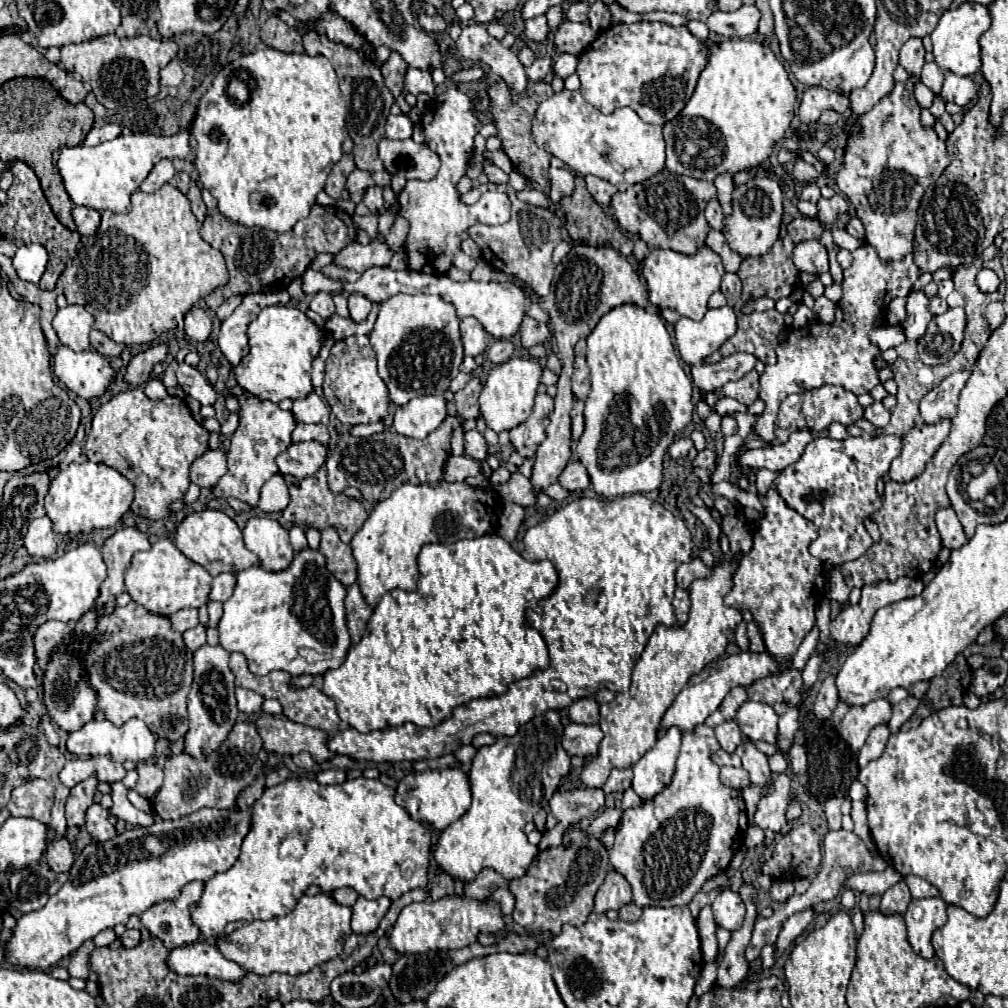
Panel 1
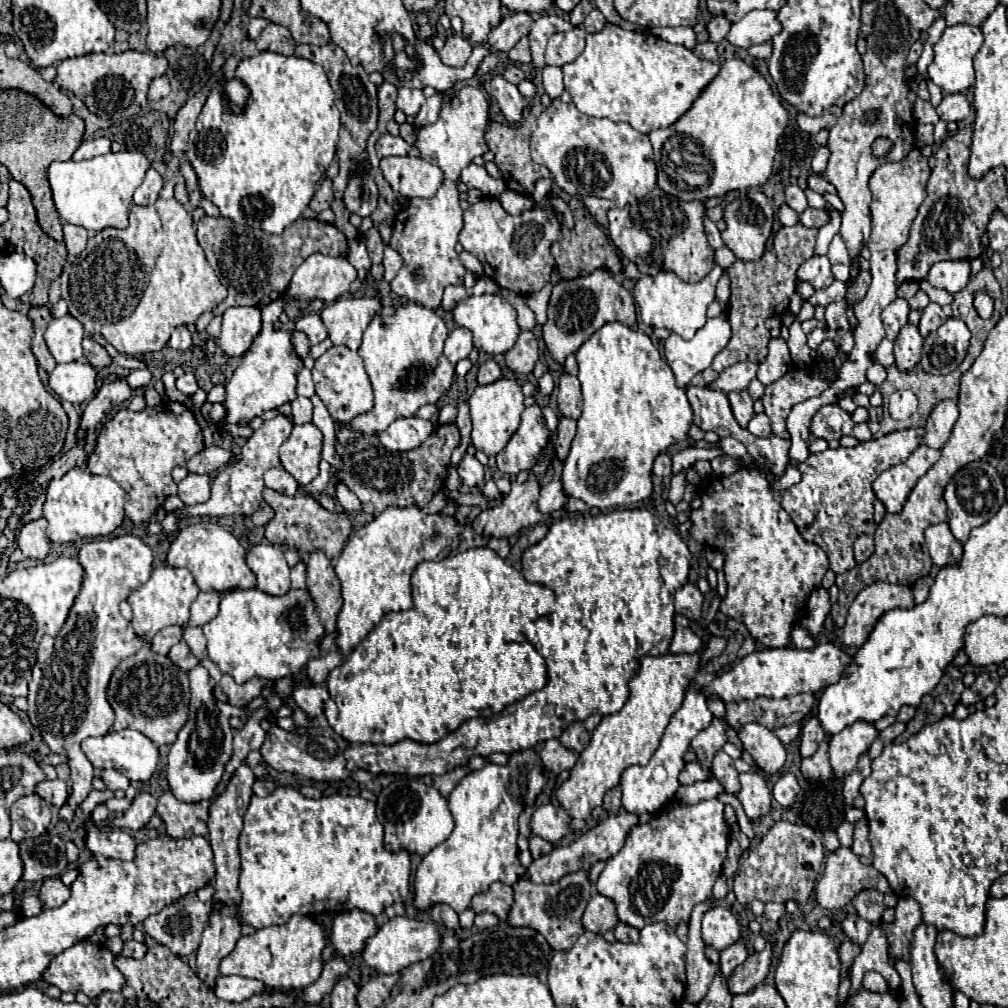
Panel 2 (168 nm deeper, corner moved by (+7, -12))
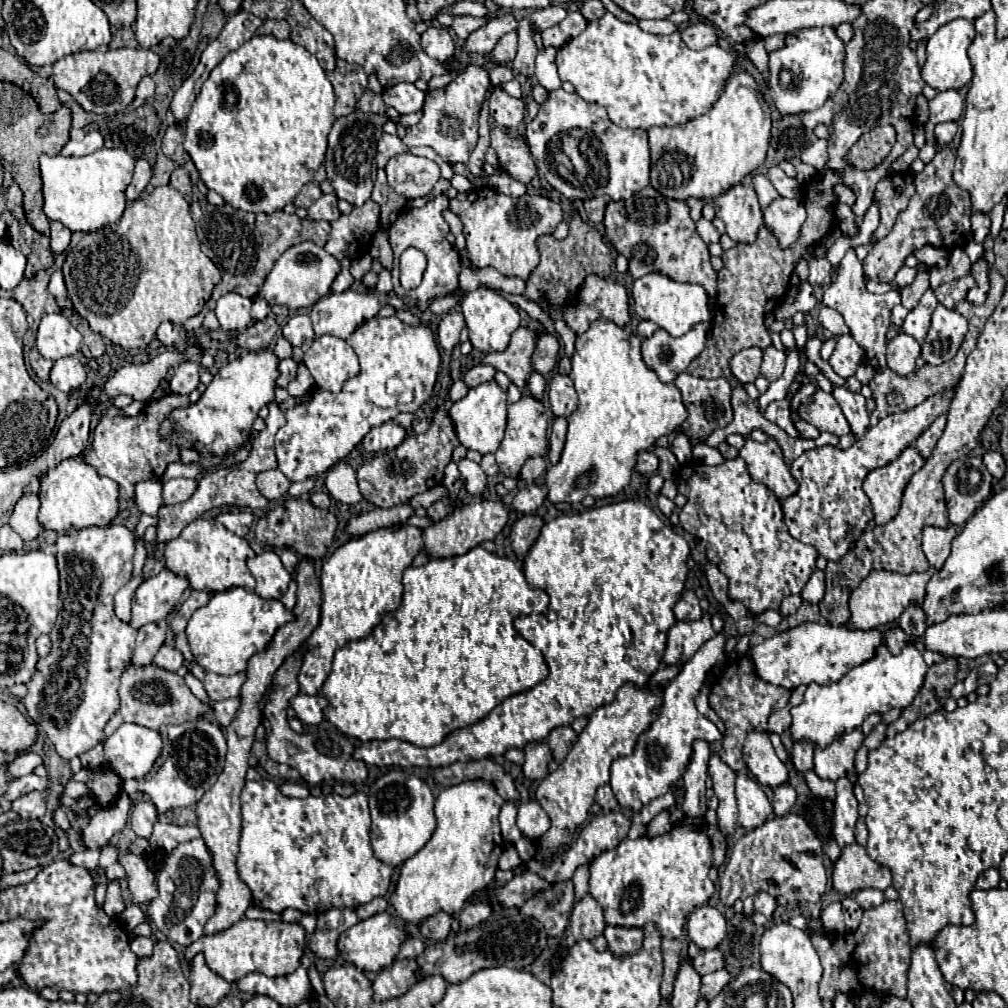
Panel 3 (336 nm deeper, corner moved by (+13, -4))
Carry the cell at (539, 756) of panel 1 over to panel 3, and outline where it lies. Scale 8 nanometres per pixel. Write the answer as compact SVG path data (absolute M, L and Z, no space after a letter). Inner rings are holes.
M463 782L441 790L435 800L437 828L431 840L401 866L391 894L391 904L399 918L409 924L421 924L439 910L453 916L475 892L493 882L497 860L503 852L497 820L503 802L491 782Z

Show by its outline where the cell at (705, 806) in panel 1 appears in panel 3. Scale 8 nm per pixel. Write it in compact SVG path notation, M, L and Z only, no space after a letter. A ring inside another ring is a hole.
M683 818L671 832L655 838L625 838L617 848L605 850L599 854L591 864L591 880L589 880L589 894L599 902L605 912L605 922L609 926L625 926L625 928L643 928L645 924L655 924L663 938L679 938L685 918L697 906L709 902L711 894L715 892L713 882L707 878L709 868L713 864L711 858L711 842L703 838L703 818Z

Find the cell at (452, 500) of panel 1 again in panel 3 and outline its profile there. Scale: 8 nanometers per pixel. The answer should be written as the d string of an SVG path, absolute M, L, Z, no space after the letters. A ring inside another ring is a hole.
M405 526L399 530L381 528L363 534L359 540L349 540L339 546L333 556L323 564L321 570L321 620L319 626L307 640L307 652L299 670L299 690L315 696L327 674L331 672L331 660L337 648L347 642L367 638L371 630L381 622L383 614L393 612L401 606L403 584L401 576L413 558L421 550L421 530Z

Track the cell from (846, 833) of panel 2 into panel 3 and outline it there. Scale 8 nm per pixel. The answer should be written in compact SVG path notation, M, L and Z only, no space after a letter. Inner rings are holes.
M849 776L837 780L835 786L837 786L837 798L835 798L835 814L833 814L833 836L839 848L845 848L855 842L853 830L859 818L857 800L853 796L853 784L849 782Z

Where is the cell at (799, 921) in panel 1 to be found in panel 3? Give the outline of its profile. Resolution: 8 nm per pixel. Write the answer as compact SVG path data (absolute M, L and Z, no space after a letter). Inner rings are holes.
M717 970L717 972L705 974L701 978L701 998L705 998L705 1000L715 998L729 980L731 980L731 974L727 970Z

